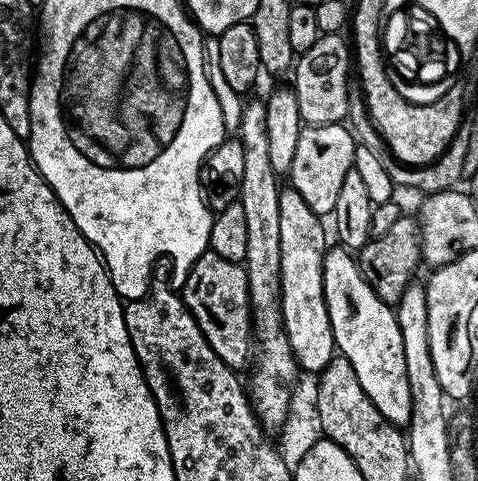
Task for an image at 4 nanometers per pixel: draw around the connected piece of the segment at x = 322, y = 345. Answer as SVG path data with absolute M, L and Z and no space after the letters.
M290 188L280 189L279 199L281 200L281 312L283 313L283 327L287 332L287 339L293 348L293 356L295 363L299 366L300 371L311 373L311 376L318 375L319 371L324 370L331 359L336 357L337 351L335 341L333 340L333 324L329 324L329 308L325 304L325 292L323 291L323 257L328 252L329 243L327 243L327 234L329 238L329 230L323 227L324 219L317 212L313 212L313 208L309 208L309 204L305 204L305 196L301 196L301 192Z

